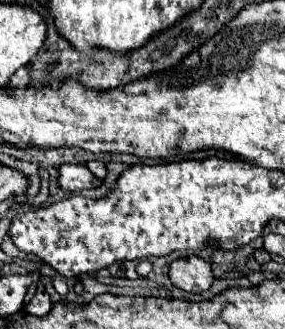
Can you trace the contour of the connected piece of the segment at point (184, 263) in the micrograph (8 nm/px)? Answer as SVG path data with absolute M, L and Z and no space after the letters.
M193 255L193 257L173 261L169 265L169 279L175 287L187 293L203 293L211 287L213 273L207 261Z

